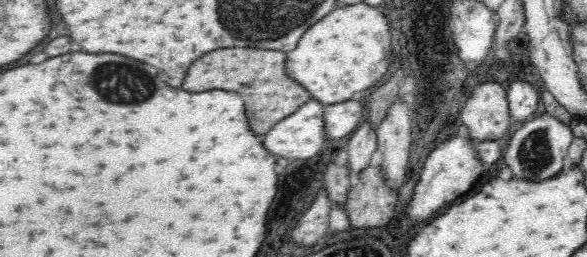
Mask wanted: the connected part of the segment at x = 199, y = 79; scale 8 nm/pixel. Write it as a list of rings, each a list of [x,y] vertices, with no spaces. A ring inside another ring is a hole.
[[[225,48],[215,50],[195,64],[191,64],[183,88],[189,92],[207,92],[207,90],[229,90],[237,92],[245,100],[245,112],[253,132],[267,134],[280,120],[291,116],[306,102],[313,99],[305,88],[291,80],[285,72],[285,52],[277,50],[257,50],[257,48]]]

